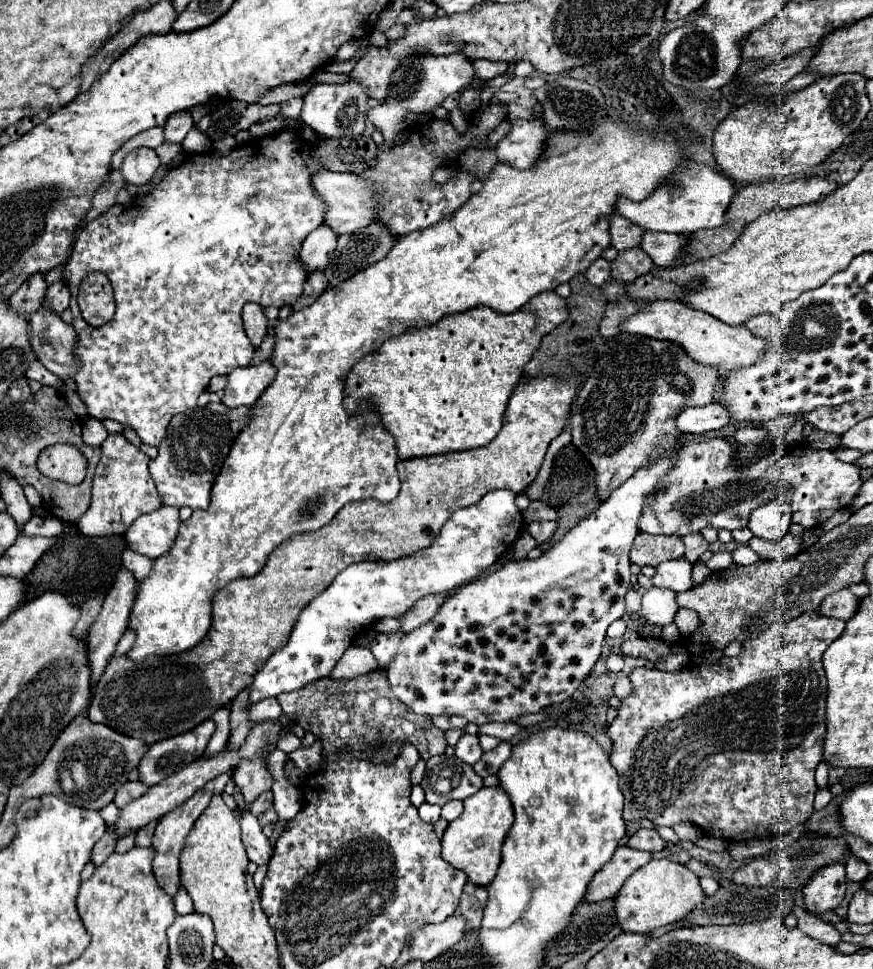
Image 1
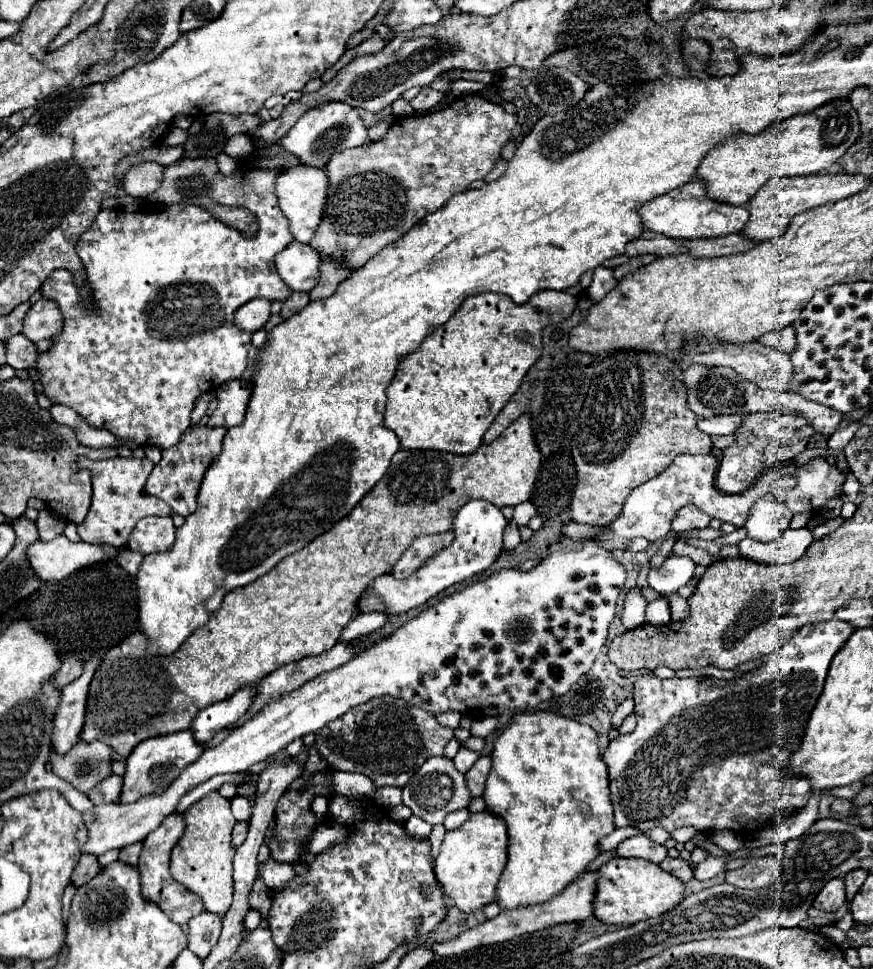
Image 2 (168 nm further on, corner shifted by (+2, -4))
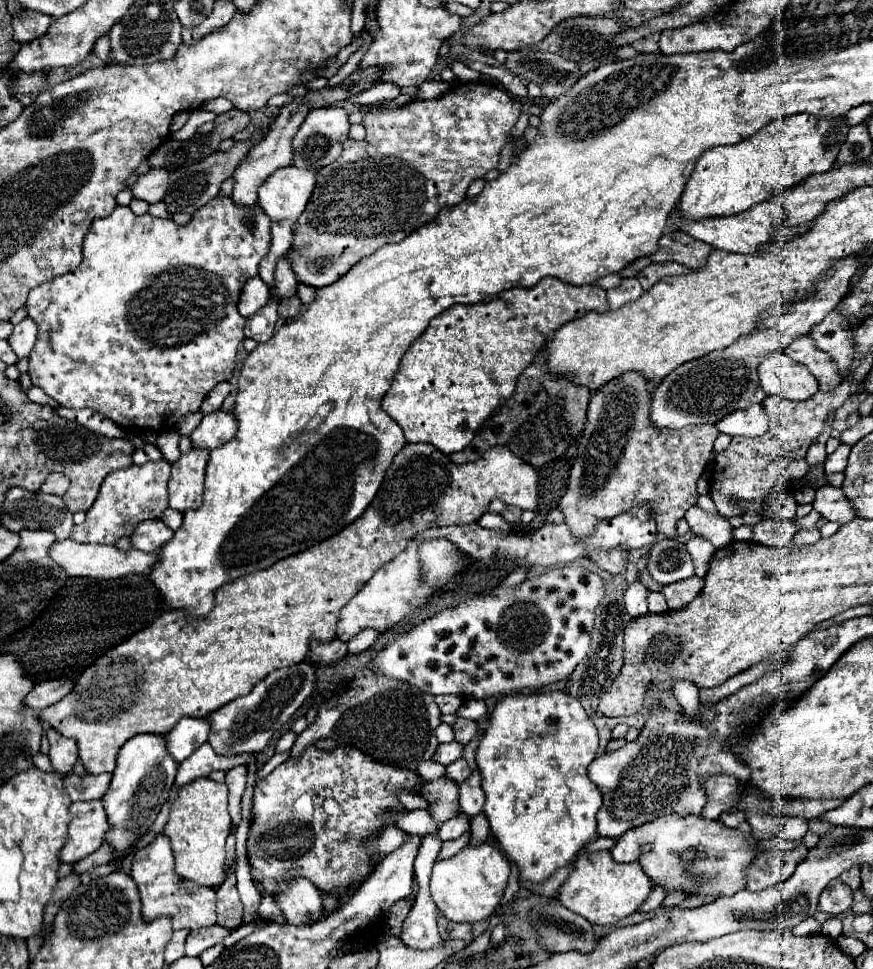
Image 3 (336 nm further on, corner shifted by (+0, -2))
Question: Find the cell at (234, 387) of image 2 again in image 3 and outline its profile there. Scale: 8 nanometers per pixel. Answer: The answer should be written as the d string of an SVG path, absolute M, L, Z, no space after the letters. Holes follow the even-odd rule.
M213 412L213 414L205 414L201 424L191 432L191 442L195 448L205 448L205 450L213 450L223 446L231 434L235 434L237 430L237 420L233 418L231 412Z

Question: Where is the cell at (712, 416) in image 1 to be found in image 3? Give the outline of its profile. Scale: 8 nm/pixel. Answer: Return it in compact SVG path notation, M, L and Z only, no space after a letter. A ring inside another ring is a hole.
M753 404L747 410L737 410L717 422L717 428L729 436L763 436L771 424L763 404Z

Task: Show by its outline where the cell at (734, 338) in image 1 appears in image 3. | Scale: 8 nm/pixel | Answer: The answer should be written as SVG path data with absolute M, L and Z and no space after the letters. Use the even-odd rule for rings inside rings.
M785 352L767 354L761 360L759 380L761 388L769 396L779 396L795 402L803 402L819 390L817 378L803 364L789 358Z

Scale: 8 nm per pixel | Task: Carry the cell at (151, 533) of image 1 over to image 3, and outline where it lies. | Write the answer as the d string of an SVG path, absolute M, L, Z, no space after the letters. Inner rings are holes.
M145 520L135 528L135 532L131 536L133 546L143 552L159 550L171 538L173 538L173 530L169 526L165 526L163 520Z

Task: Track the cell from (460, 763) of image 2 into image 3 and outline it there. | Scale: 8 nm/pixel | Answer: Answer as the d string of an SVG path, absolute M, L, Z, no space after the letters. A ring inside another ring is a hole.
M459 758L459 760L455 760L453 764L447 766L447 778L451 778L451 782L461 784L461 782L465 782L469 778L469 774L471 774L471 770L469 770L469 766L467 766L467 762L463 758Z

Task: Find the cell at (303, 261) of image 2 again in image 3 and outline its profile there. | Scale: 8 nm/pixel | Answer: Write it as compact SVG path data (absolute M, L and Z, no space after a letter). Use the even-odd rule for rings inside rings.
M281 256L275 268L275 280L273 280L273 296L275 300L283 300L283 298L291 298L295 296L295 286L297 286L297 278L291 270L291 262Z

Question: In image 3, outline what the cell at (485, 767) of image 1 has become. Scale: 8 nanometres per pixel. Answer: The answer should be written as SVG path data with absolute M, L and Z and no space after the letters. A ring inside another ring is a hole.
M475 770L459 786L459 806L461 806L463 814L473 818L473 816L481 814L483 804L485 804L485 794L483 794L483 788L481 788L481 774Z

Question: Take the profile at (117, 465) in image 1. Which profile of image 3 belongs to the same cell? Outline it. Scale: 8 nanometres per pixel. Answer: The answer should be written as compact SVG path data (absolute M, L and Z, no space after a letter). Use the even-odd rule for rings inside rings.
M165 460L147 462L143 466L129 466L109 474L99 490L95 504L87 510L87 518L81 526L73 526L71 538L75 542L99 542L115 544L123 536L131 536L135 526L143 520L161 518L167 504L167 482L171 478L171 464Z

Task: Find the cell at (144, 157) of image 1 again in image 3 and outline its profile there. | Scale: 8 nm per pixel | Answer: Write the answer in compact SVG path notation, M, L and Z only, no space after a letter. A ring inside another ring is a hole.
M157 168L139 176L137 182L131 186L131 192L139 200L145 200L147 204L155 204L165 198L167 186L169 186L169 172Z

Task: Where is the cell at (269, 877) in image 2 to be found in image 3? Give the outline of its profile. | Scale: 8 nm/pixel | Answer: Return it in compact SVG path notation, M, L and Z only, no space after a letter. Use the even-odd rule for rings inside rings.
M295 878L281 882L281 890L275 898L285 918L293 926L311 926L325 918L325 908L319 890L307 878Z

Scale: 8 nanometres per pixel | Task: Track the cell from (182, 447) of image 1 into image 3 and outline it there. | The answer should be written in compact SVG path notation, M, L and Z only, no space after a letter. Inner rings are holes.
M191 448L171 468L169 508L179 512L195 510L203 504L203 478L209 450Z

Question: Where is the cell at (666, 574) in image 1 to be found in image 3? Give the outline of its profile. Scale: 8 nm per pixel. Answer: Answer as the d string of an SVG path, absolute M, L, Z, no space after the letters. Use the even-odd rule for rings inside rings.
M663 538L659 542L655 542L655 546L651 548L651 556L649 556L649 572L653 576L653 580L657 580L659 584L673 584L679 580L685 580L689 576L693 576L693 560L691 554L687 552L685 544L675 538Z

